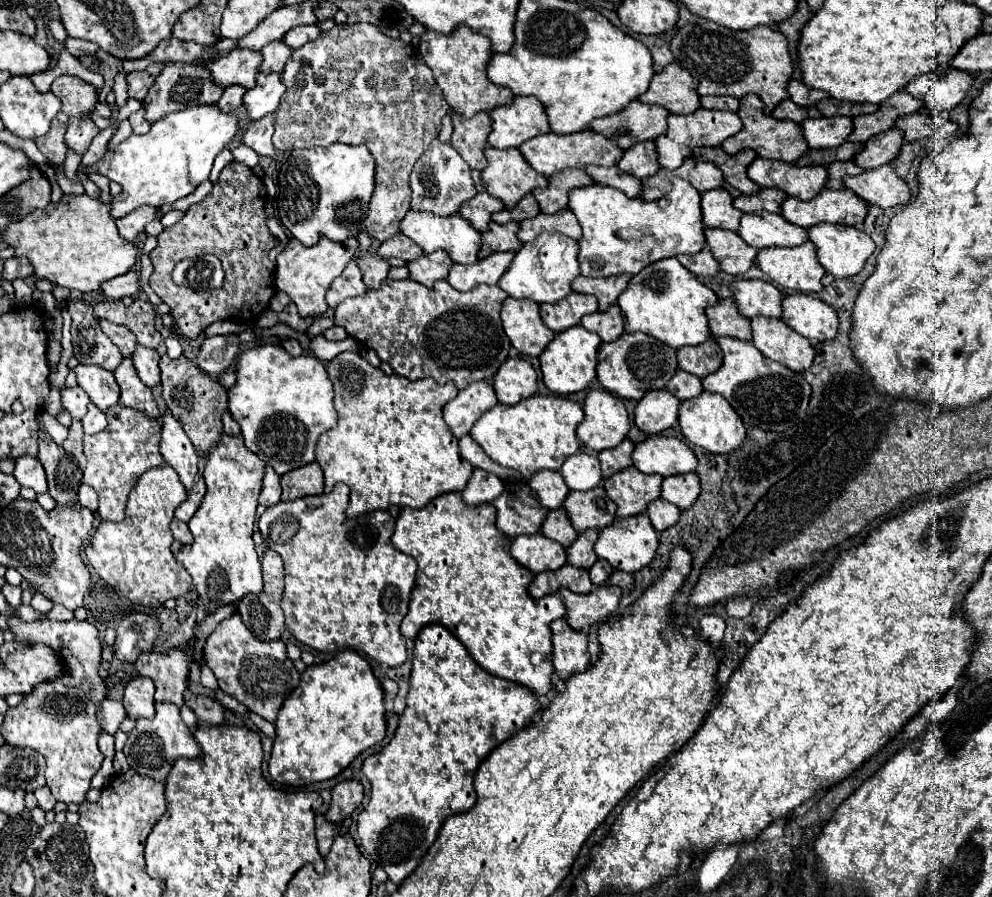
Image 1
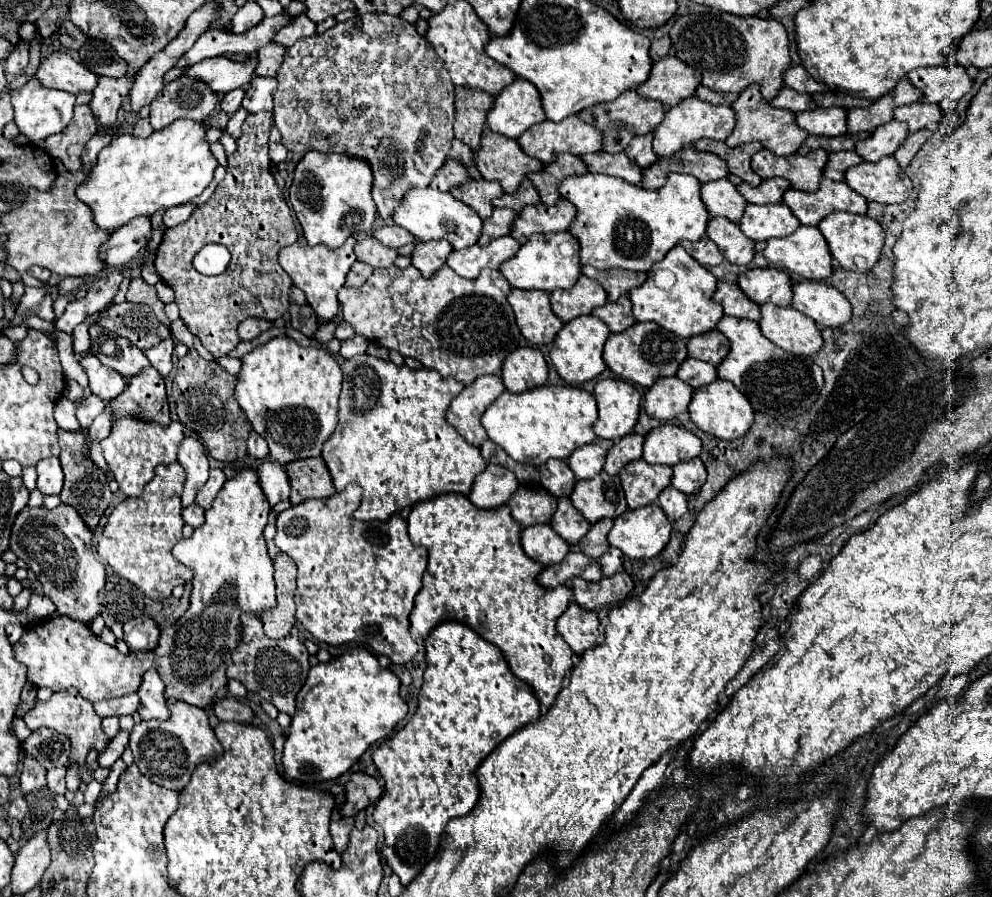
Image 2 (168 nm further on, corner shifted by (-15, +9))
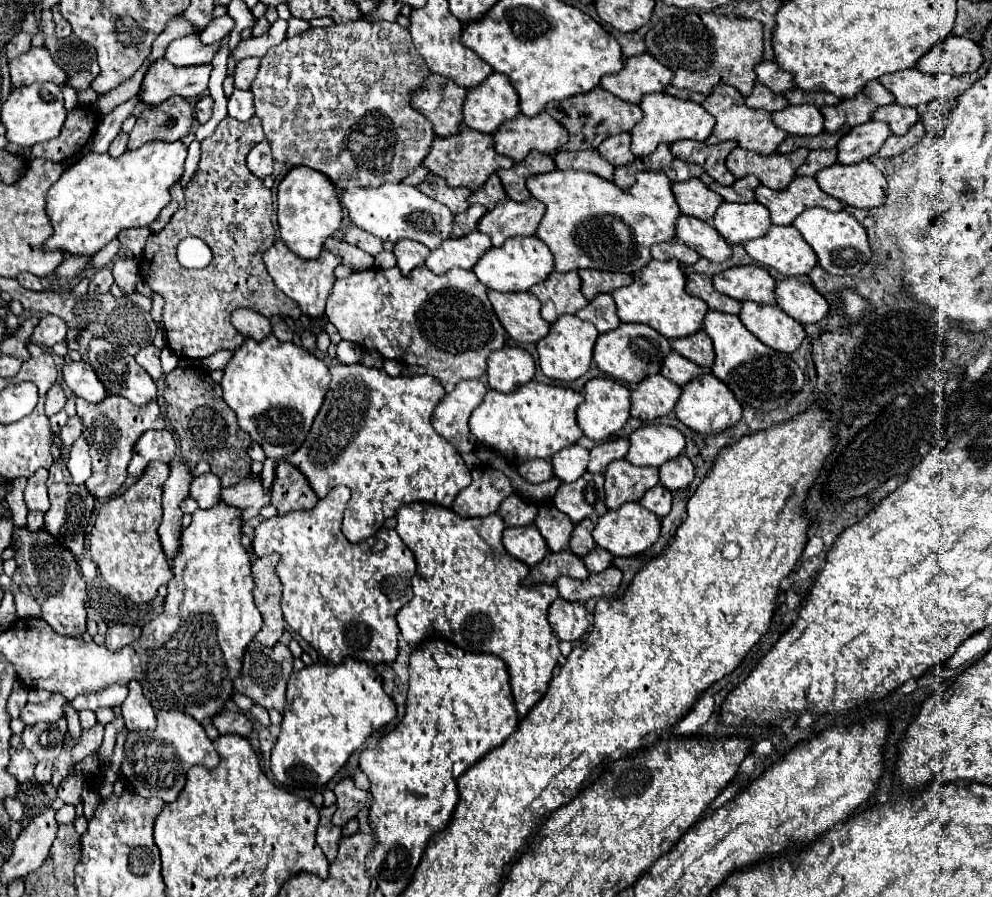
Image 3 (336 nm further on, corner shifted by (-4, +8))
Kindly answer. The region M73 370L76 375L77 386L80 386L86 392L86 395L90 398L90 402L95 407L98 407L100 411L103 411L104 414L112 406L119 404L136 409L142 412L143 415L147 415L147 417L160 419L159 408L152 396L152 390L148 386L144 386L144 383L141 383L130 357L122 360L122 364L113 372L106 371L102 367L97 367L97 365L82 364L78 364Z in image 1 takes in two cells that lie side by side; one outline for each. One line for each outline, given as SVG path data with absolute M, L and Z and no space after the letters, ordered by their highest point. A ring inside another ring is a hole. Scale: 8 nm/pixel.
M130 357L122 360L122 364L113 371L113 374L120 389L119 405L136 409L147 417L160 419L159 408L152 396L152 390L141 383Z
M78 364L74 369L77 386L86 392L90 402L106 414L120 400L119 385L113 372L97 365Z

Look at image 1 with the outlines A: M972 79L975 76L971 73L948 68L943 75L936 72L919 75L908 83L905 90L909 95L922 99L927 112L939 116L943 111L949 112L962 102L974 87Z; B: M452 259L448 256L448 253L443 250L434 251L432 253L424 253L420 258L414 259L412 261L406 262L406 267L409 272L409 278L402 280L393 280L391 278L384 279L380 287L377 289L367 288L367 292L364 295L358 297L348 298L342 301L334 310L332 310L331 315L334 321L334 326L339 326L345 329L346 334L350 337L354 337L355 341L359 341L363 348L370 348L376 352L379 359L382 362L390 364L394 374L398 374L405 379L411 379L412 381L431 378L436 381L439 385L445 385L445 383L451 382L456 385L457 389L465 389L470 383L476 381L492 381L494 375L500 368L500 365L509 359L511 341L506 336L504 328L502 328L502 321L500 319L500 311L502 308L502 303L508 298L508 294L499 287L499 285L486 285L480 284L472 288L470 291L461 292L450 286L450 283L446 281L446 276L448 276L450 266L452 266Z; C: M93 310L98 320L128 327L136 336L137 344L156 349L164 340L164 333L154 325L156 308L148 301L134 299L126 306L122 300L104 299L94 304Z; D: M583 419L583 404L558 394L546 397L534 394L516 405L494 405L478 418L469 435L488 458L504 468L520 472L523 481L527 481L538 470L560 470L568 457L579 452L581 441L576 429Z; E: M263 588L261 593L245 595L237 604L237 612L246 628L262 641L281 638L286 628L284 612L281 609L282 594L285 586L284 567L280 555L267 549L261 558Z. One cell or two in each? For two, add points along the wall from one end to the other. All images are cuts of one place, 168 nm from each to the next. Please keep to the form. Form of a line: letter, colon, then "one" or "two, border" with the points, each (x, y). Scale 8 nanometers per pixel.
A: one
B: two, border (409, 278), (429, 288), (436, 280), (445, 280)
C: one
D: one
E: one

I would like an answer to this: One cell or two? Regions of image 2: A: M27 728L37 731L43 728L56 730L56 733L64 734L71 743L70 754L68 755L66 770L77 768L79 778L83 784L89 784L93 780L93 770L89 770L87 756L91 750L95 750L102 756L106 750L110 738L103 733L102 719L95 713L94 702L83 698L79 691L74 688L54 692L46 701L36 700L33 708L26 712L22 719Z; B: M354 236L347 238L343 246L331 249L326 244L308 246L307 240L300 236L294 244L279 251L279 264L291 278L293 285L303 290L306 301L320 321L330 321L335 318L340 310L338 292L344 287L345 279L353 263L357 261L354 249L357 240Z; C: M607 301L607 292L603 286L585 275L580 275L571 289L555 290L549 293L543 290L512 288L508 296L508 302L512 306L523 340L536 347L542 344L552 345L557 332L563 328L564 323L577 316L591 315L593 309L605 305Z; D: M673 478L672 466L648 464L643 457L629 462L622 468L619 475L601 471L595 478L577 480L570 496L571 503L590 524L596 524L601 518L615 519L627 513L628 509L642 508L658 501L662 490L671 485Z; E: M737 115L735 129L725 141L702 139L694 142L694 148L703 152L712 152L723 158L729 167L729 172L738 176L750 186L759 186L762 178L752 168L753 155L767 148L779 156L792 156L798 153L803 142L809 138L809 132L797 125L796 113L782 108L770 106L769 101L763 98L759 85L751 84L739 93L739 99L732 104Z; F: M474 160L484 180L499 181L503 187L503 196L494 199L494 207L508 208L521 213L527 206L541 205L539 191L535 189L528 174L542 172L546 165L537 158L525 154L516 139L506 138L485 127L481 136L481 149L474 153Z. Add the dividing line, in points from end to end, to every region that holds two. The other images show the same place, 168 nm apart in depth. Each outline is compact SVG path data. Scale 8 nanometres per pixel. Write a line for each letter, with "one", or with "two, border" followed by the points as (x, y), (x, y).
A: one
B: one
C: two, border (550, 293), (550, 307), (564, 322)
D: two, border (618, 475), (624, 498), (629, 508)
E: two, border (724, 141), (731, 147), (753, 140), (757, 140), (764, 146)
F: two, border (527, 178), (520, 183), (513, 193), (504, 193)

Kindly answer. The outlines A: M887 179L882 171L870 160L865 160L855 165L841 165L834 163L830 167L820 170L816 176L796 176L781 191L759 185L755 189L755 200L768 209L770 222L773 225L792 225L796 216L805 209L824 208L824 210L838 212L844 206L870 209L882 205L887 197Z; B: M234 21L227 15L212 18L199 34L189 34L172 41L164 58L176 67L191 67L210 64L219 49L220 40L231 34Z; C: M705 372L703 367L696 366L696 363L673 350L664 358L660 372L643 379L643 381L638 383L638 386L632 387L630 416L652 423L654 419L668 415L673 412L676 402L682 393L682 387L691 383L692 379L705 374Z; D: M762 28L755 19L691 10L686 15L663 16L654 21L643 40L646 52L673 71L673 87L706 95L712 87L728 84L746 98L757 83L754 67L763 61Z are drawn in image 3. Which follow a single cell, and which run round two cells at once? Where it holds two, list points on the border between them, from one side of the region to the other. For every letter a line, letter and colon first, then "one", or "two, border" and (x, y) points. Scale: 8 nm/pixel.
A: two, border (815, 176), (818, 186), (825, 193), (838, 198), (845, 205)
B: two, border (199, 34), (199, 40), (205, 45), (219, 41)
C: two, border (659, 372), (670, 379), (681, 388)
D: one

